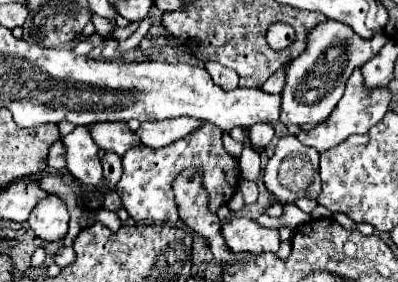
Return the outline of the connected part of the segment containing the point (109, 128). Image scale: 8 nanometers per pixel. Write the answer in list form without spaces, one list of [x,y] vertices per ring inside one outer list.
[[[98,122],[92,124],[90,130],[102,150],[114,150],[118,156],[128,152],[128,148],[140,146],[140,138],[128,128],[126,122]]]

